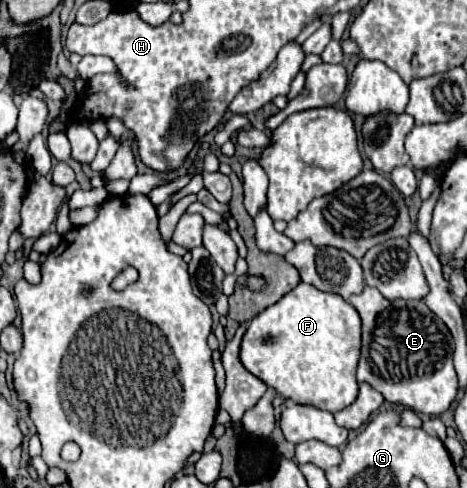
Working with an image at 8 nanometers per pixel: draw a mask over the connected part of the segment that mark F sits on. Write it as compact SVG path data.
M300 282L276 304L260 312L242 340L240 360L246 370L284 398L328 412L350 406L358 396L356 366L360 358L360 316L340 294L322 292Z

